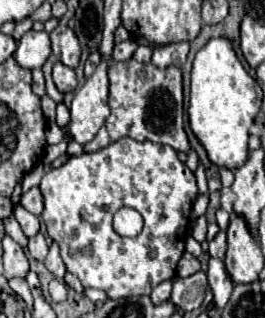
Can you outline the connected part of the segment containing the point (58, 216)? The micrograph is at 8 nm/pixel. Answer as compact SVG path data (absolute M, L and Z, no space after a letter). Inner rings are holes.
M120 138L118 142L112 142L110 146L98 150L98 152L84 152L80 156L72 156L68 158L66 164L62 164L60 168L50 168L46 170L46 174L42 176L42 182L40 182L40 190L42 190L42 196L44 196L44 212L42 212L42 220L46 222L46 230L48 230L48 236L60 246L60 256L68 268L70 274L78 276L82 286L84 288L100 288L104 290L112 300L116 298L126 298L126 296L150 296L150 292L164 280L174 280L176 276L176 262L178 258L182 256L184 252L184 240L186 240L186 232L188 232L188 214L192 210L192 204L196 200L196 178L194 174L188 170L188 166L184 162L180 162L178 154L170 148L170 146L162 146L162 144L152 144L152 142L136 142L132 138ZM124 206L130 206L134 210L138 210L144 218L144 228L142 232L136 236L136 238L122 238L114 232L112 228L112 214L118 210L118 208L124 208Z

